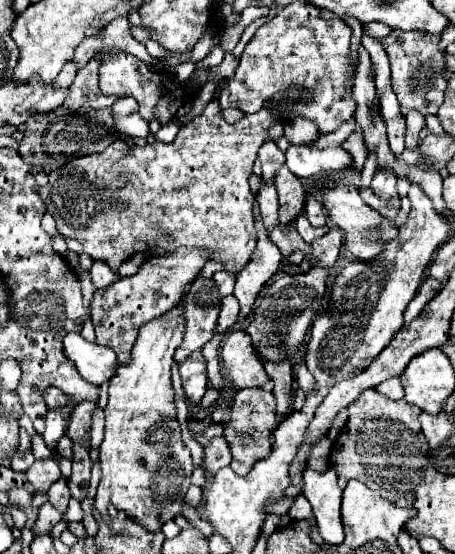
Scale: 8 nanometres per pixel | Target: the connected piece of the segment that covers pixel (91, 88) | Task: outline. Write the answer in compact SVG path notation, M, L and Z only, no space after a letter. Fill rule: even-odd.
M95 60L87 64L87 68L77 70L77 76L73 84L69 86L69 94L63 102L65 108L69 110L79 110L79 108L109 108L117 98L103 96L97 86L97 66Z

